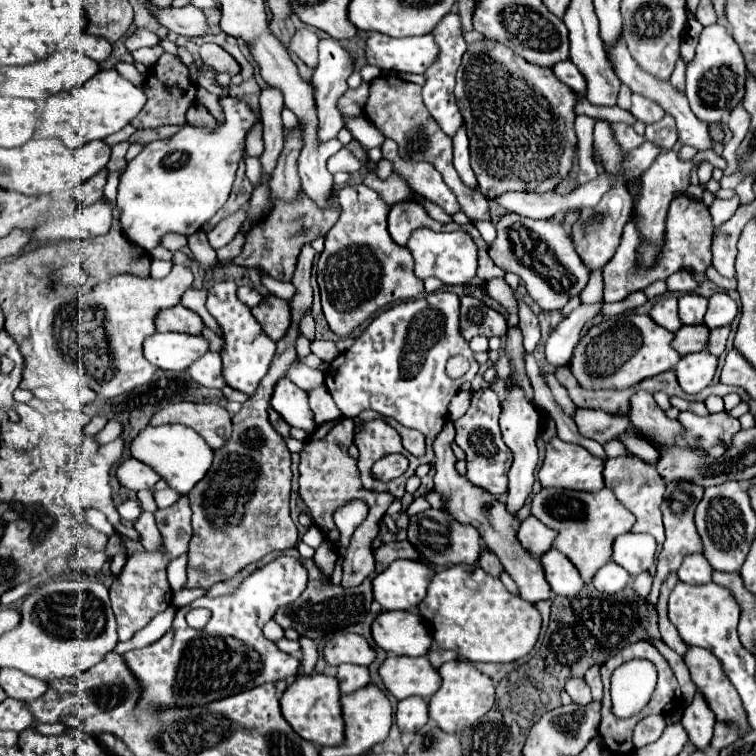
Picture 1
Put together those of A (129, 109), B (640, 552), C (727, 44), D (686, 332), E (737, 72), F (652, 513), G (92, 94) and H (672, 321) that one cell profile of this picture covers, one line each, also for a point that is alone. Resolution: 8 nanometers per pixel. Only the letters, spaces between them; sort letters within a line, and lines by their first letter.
A G
B
C E
D
F
H

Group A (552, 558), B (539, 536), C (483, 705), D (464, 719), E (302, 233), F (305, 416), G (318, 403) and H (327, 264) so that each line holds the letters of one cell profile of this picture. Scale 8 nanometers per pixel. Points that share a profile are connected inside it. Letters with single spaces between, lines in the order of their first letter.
A
B
C D
E
F
G
H

